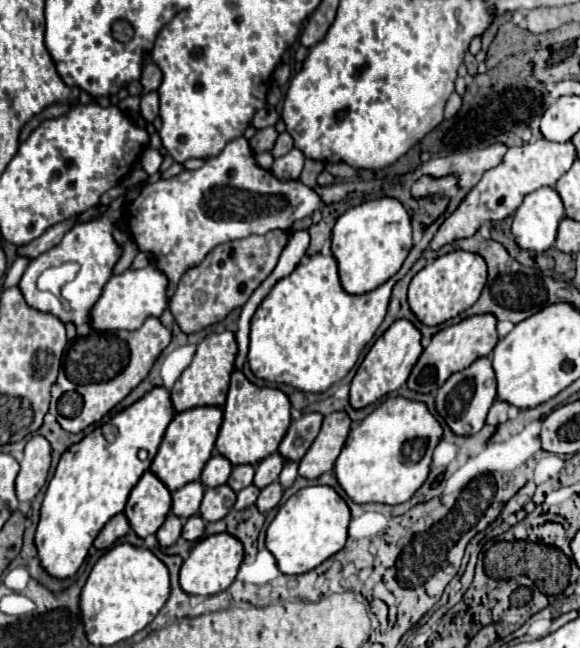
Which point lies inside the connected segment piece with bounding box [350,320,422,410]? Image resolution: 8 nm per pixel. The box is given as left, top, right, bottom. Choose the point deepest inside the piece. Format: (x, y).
(387, 366)

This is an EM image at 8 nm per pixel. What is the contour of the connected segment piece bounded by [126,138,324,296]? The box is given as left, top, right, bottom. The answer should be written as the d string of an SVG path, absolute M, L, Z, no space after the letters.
M236 138L226 144L226 148L220 152L220 156L204 162L204 166L200 170L184 170L174 178L148 184L142 190L142 194L126 208L126 220L128 220L130 232L132 232L138 248L142 252L152 252L156 266L168 276L168 280L170 280L168 296L172 296L180 276L188 268L200 264L214 246L236 240L236 238L246 238L252 234L266 234L276 228L288 230L292 226L292 222L296 222L304 216L310 216L314 210L320 210L322 206L324 206L324 202L316 194L314 188L304 186L300 180L280 182L268 170L258 168L254 162L254 154L248 146L248 140Z

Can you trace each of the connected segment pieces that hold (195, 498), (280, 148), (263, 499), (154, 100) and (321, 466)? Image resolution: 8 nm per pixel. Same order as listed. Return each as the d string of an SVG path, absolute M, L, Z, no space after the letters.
M190 482L180 490L172 492L172 514L178 516L182 522L194 516L200 508L204 496L204 488L200 482Z
M284 132L284 134L280 134L278 140L276 140L276 146L272 148L272 156L274 156L274 158L280 158L280 156L284 156L286 152L290 152L292 148L294 148L294 140L292 140L292 136L290 136L288 132Z
M272 482L270 486L266 486L266 488L260 490L260 496L256 500L256 508L262 514L266 514L268 510L272 510L280 502L280 498L282 498L282 486L278 482Z
M146 92L140 100L140 112L144 116L146 122L154 122L154 118L158 116L158 106L160 106L160 96L158 92Z
M334 412L324 418L322 430L298 464L298 474L314 480L330 472L350 432L350 418L346 412Z

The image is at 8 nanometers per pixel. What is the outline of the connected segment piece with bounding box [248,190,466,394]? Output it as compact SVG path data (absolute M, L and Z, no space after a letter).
M458 190L446 214L423 232L421 240L410 250L400 272L372 292L360 296L344 292L344 288L340 286L338 264L334 256L322 254L308 258L306 262L298 264L290 276L278 280L252 316L248 364L254 376L266 382L288 384L300 392L314 394L320 394L334 382L342 380L354 368L360 352L382 324L392 286L423 256L440 222L452 210L456 210L464 196L466 190Z

